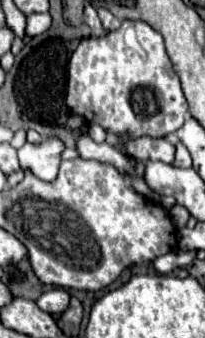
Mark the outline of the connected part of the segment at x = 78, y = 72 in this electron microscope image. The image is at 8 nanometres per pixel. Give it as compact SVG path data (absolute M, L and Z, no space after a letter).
M123 21L117 31L111 31L103 37L89 37L79 43L69 59L69 79L67 79L67 107L83 115L87 123L99 123L111 135L131 137L165 137L177 131L187 113L187 101L181 89L181 81L173 71L173 65L165 53L163 37L145 21Z

